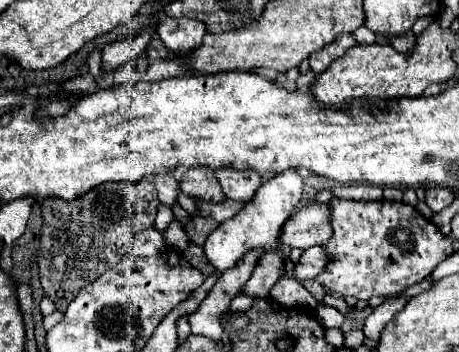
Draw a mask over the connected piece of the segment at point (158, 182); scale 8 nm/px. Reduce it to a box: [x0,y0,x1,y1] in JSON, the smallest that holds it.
[155,175,179,209]

